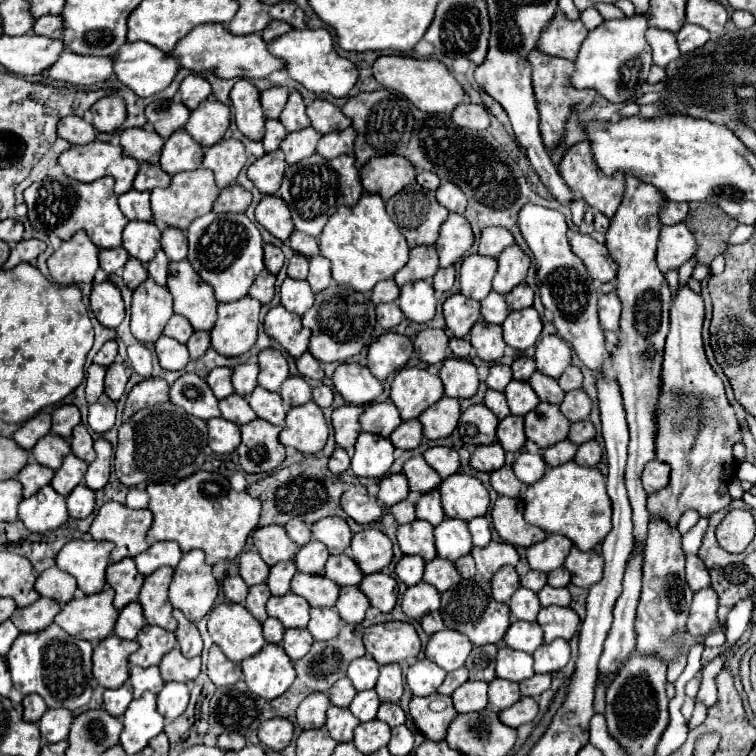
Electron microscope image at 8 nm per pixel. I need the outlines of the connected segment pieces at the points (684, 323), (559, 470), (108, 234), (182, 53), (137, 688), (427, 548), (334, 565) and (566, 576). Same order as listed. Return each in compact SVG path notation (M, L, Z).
M688 286L678 290L670 308L670 332L664 346L664 362L660 372L660 396L656 404L656 458L666 462L670 470L668 488L648 496L650 518L666 520L678 526L686 510L710 516L730 506L728 484L736 474L736 458L732 446L742 440L740 422L730 406L724 384L706 360L702 346L704 300Z
M566 462L556 468L548 468L546 474L528 486L524 494L524 520L534 524L546 534L562 534L574 542L580 550L592 550L610 532L612 506L606 494L606 480L598 468L578 466Z
M64 174L52 180L34 182L24 190L24 202L28 206L28 220L34 230L48 234L52 232L62 240L68 240L76 230L86 230L90 240L100 250L122 246L120 232L124 224L128 224L128 218L118 208L112 176L100 178L90 184L76 182Z
M204 24L196 26L180 44L172 50L180 58L180 66L196 74L212 72L218 78L268 78L276 70L284 70L284 60L268 52L268 44L260 34L236 36L224 24Z
M132 666L130 668L130 684L134 686L134 698L140 698L142 692L146 692L146 690L158 694L164 686L164 680L160 678L158 666L150 666L150 668Z
M414 520L412 524L398 526L396 538L398 538L400 550L402 550L404 554L418 554L418 556L422 556L424 560L436 558L432 524L422 522L422 520Z
M340 554L340 556L330 556L328 562L326 562L326 576L336 582L338 586L348 586L348 584L360 584L360 580L364 578L362 570L356 566L356 562L346 556L346 554Z
M556 568L548 574L548 584L552 588L562 588L562 586L568 586L570 584L570 572L566 568Z

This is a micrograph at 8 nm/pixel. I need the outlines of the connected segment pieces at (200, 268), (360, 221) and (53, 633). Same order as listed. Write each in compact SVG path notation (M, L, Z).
M208 212L188 228L188 262L214 288L218 302L232 302L246 296L256 276L264 270L262 244L256 224L246 214Z
M364 192L356 206L340 206L326 222L320 238L320 252L332 262L332 276L340 286L356 292L370 292L376 282L394 278L394 274L408 262L408 244L400 228L392 222L384 208L384 200L376 194Z
M56 624L34 632L20 634L8 654L8 668L12 674L12 684L16 690L26 694L40 694L48 708L66 708L66 706L86 706L92 698L92 646L86 640L78 640L66 634Z

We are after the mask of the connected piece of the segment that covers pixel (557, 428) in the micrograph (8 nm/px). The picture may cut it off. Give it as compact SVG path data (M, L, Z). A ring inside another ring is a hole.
M540 402L532 412L524 416L526 436L534 440L540 448L548 448L568 436L570 420L560 412L560 406L550 402Z

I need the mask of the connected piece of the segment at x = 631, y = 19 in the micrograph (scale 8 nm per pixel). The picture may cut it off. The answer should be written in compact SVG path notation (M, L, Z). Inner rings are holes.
M634 14L616 20L604 20L598 28L590 30L590 36L584 40L574 62L574 86L594 88L610 102L630 100L646 82L652 64L652 50L644 36L648 30L648 18L648 14Z

